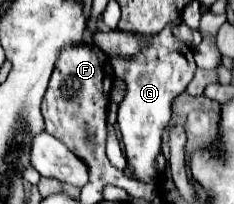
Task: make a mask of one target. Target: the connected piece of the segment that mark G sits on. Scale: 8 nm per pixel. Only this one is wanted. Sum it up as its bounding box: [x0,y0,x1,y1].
[113,18,197,182]

